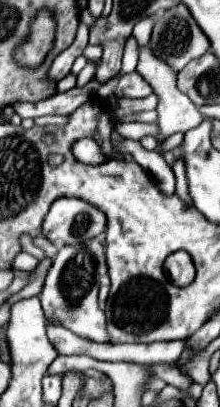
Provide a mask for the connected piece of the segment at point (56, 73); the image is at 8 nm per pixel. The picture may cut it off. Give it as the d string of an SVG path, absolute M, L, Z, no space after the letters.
M81 23L81 25L79 25L79 31L77 31L77 37L75 37L75 41L71 43L71 47L67 47L67 49L53 61L53 65L49 67L49 79L59 81L59 79L63 79L63 77L71 71L73 61L83 53L83 49L85 49L85 45L87 45L87 37L89 37L89 29Z

